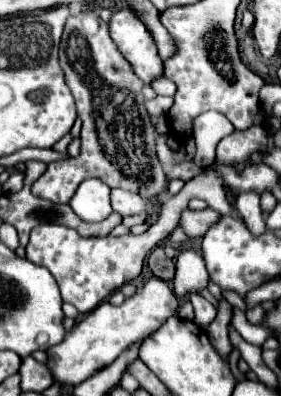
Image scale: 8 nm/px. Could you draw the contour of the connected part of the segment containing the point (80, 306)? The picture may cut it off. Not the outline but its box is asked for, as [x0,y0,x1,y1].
[26,166,241,314]

